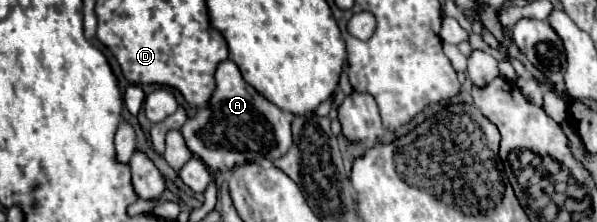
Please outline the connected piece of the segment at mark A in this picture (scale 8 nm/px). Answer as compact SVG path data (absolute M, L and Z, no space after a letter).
M230 59L222 61L216 69L216 89L212 91L210 101L200 107L180 131L190 151L216 173L230 171L236 161L246 163L246 153L276 161L286 155L292 143L290 121L286 119L284 111L254 91L254 87L242 79L236 63Z

